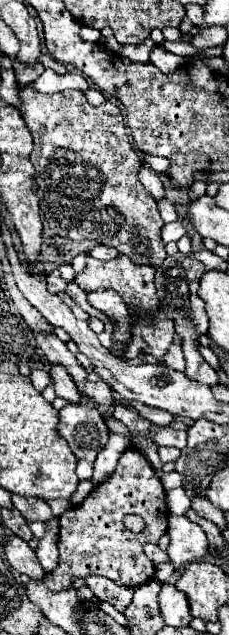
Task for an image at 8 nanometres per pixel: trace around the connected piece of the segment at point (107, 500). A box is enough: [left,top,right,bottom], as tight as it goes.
[44,449,168,591]

